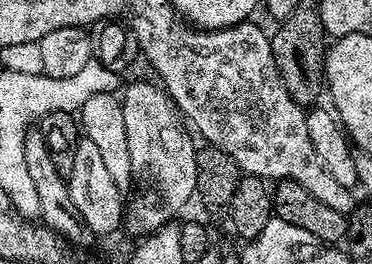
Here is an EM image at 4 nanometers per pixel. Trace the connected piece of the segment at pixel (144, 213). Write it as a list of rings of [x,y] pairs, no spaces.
[[[135,82],[126,88],[120,99],[135,188],[137,184],[137,192],[130,204],[128,201],[123,226],[136,238],[146,236],[170,223],[183,205],[192,201],[198,184],[197,146],[196,143],[193,144],[194,137],[191,134],[190,137],[185,130],[183,118],[168,93],[160,85],[153,84]]]

